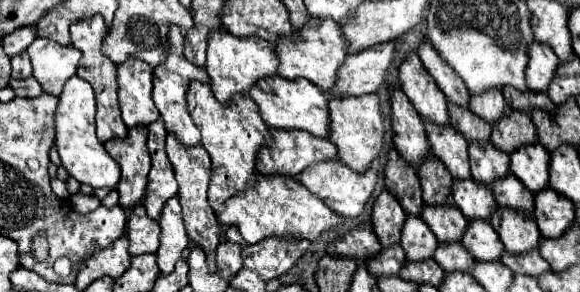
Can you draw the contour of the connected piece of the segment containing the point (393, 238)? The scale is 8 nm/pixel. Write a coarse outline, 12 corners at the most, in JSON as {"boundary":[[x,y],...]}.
{"boundary":[[387,190],[371,224],[383,248],[399,242],[405,212]]}

